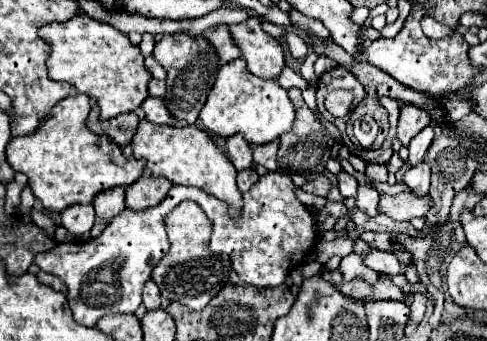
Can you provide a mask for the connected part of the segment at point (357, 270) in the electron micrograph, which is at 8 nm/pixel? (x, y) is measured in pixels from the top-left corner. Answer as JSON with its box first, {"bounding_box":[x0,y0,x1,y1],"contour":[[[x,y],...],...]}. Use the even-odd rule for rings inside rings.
{"bounding_box":[338,253,378,283],"contour":[[[356,253],[346,255],[346,257],[340,261],[340,267],[338,267],[338,269],[340,269],[340,273],[344,275],[344,283],[352,281],[354,277],[362,277],[362,279],[366,279],[368,283],[374,283],[374,281],[378,279],[378,273],[372,271],[370,267],[366,267],[366,265],[362,263],[362,257],[356,255]]]}

